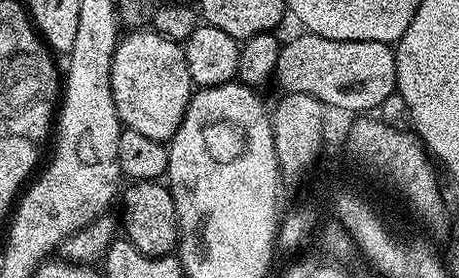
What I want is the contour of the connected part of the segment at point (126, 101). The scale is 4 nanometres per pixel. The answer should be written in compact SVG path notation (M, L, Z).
M135 29L119 40L113 53L111 66L111 88L113 101L119 114L120 124L128 131L145 133L145 137L153 137L160 141L170 141L177 133L183 120L183 114L191 103L193 84L189 77L189 65L185 61L185 53L180 44L172 39L158 35L153 29Z

